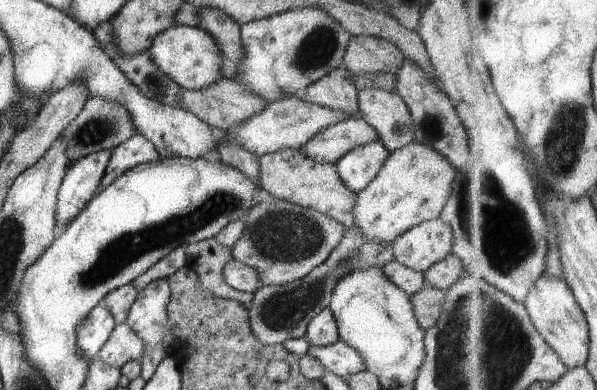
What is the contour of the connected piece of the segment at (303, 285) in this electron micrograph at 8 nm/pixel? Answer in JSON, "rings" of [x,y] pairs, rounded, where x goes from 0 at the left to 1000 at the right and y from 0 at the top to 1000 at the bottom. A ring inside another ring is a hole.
{"rings":[[[596,577],[578,587],[576,605],[548,664],[509,713],[474,728],[436,736],[414,785],[424,859],[441,882],[474,882],[477,872],[501,869],[514,836],[539,792],[551,790],[559,736],[578,708],[598,690],[642,682],[660,669],[658,623],[618,613]]]}

